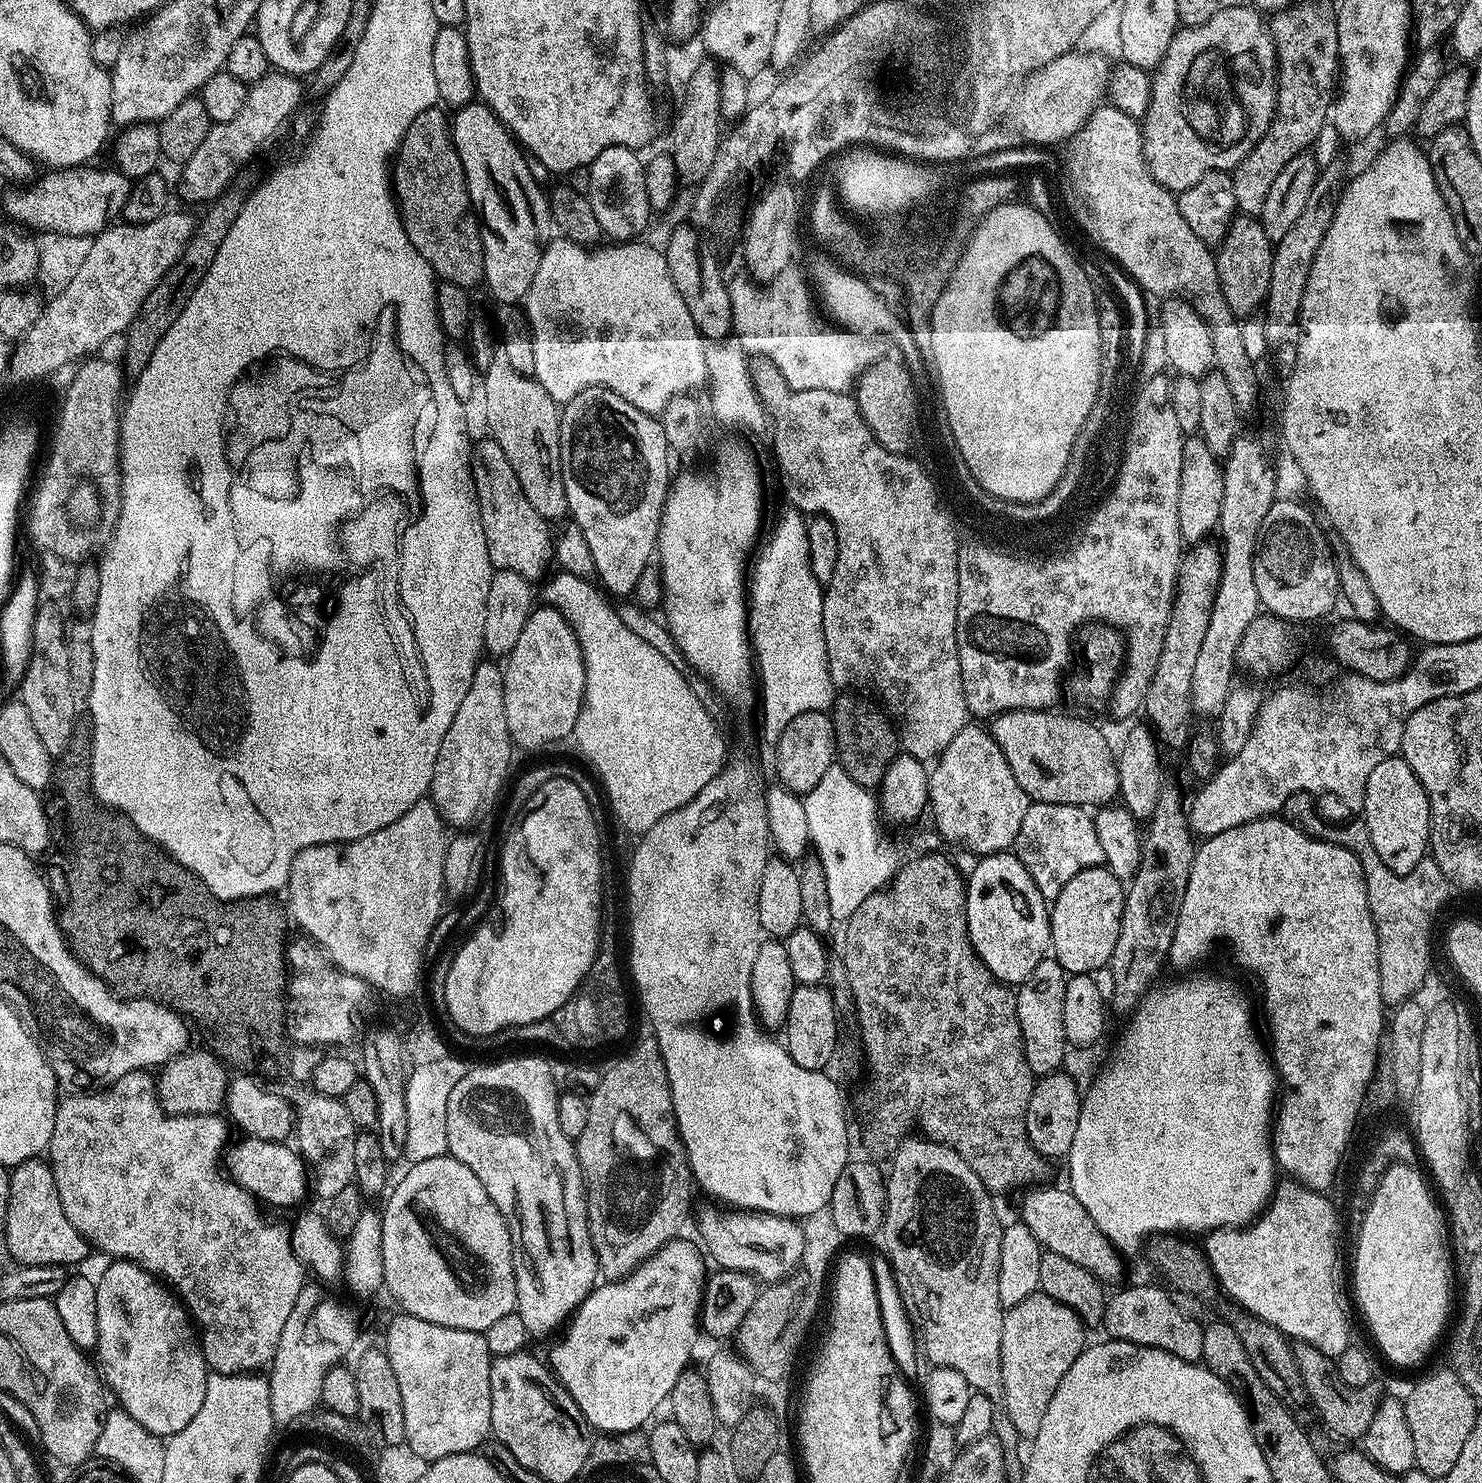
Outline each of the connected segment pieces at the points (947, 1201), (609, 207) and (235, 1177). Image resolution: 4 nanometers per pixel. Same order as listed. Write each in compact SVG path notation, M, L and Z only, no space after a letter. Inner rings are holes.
M923 1134L905 1135L890 1160L892 1169L886 1172L884 1189L884 1220L878 1233L879 1251L892 1268L923 1359L938 1368L958 1370L973 1392L986 1394L993 1402L1003 1401L1000 1355L1006 1309L998 1302L998 1266L1004 1228L992 1205L993 1193L953 1148Z
M607 147L606 150L598 154L598 158L589 165L591 174L590 190L588 198L591 202L591 209L594 210L594 216L598 220L601 233L605 237L612 237L616 242L628 242L635 239L648 224L652 209L646 196L646 187L644 186L644 162L638 158L639 153L635 149L628 147Z
M252 1136L241 1139L227 1149L222 1160L230 1179L265 1205L268 1203L276 1208L292 1208L302 1203L304 1195L310 1192L310 1173L299 1151L284 1142L264 1141Z

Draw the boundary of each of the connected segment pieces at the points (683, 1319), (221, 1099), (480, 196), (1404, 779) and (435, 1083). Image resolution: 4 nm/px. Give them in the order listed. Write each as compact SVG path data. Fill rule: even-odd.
M677 1238L671 1240L666 1246L662 1246L649 1260L638 1265L637 1268L634 1269L631 1274L624 1277L623 1280L604 1282L593 1288L592 1293L577 1306L576 1311L572 1313L570 1319L567 1321L566 1327L563 1329L563 1332L565 1331L564 1337L549 1350L548 1356L546 1355L547 1363L550 1365L556 1379L559 1380L560 1385L570 1394L570 1398L574 1398L578 1410L582 1410L582 1414L588 1419L589 1425L591 1425L597 1433L618 1433L643 1429L645 1425L653 1419L651 1416L659 1410L660 1403L662 1403L663 1400L665 1403L665 1401L671 1397L672 1391L674 1390L674 1382L678 1382L678 1378L686 1371L689 1365L691 1365L688 1363L691 1362L692 1351L696 1348L700 1299L704 1296L706 1271L704 1272L705 1257L702 1255L701 1249L699 1247L696 1249L690 1241L684 1239L685 1238Z
M185 1050L159 1069L155 1077L156 1096L164 1111L173 1118L182 1116L211 1116L225 1107L230 1072L223 1060L210 1050Z
M473 102L455 109L450 127L458 158L462 158L462 170L466 174L472 207L480 222L480 237L484 247L483 283L488 284L488 292L496 299L497 305L519 305L530 290L530 282L534 282L534 274L538 274L538 262L542 262L544 247L554 232L549 197L545 189L534 182L527 165L529 157L524 149L516 143L512 133L492 113L487 103Z
M1397 754L1386 758L1386 762L1382 762L1371 772L1370 779L1366 781L1362 819L1370 834L1370 842L1374 842L1374 850L1378 850L1378 858L1382 858L1382 862L1386 862L1386 866L1394 870L1394 874L1410 874L1410 870L1414 870L1414 866L1418 866L1418 862L1426 858L1432 835L1430 802L1426 798L1426 790L1422 790L1422 782L1418 782L1414 770L1410 770L1403 756Z
M442 1054L436 1059L423 1059L409 1071L406 1090L407 1140L405 1159L409 1163L426 1161L448 1152L449 1138L446 1133L447 1103L451 1091L466 1076L469 1063L456 1056Z

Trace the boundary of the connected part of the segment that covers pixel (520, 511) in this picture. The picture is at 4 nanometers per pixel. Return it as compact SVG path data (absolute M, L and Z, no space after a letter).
M483 438L471 445L470 463L472 466L472 485L481 508L483 533L486 534L486 547L490 562L496 570L514 570L527 580L536 582L549 571L548 563L553 563L553 533L548 533L549 521L544 519L522 494L518 474L510 466L502 446L491 438Z

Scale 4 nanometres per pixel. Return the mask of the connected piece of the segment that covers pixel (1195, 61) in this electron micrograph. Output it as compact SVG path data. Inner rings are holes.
M1236 4L1233 8L1228 8L1228 6L1221 7L1220 12L1214 14L1214 18L1202 22L1202 26L1194 26L1193 28L1181 27L1179 31L1177 31L1176 37L1170 42L1168 52L1162 62L1156 65L1154 71L1151 73L1152 98L1150 100L1150 106L1148 107L1148 113L1142 117L1144 161L1148 164L1148 169L1152 177L1154 177L1162 187L1170 189L1173 194L1185 192L1187 188L1194 186L1194 182L1198 182L1198 178L1202 178L1206 174L1210 174L1211 172L1228 172L1236 168L1238 162L1242 162L1242 158L1246 158L1246 154L1250 154L1250 150L1254 150L1254 146L1264 137L1266 130L1272 125L1272 120L1276 116L1278 59L1275 38L1272 37L1272 29L1263 18L1265 19L1265 17L1252 6L1247 8L1244 4ZM1252 52L1260 52L1260 60Z

